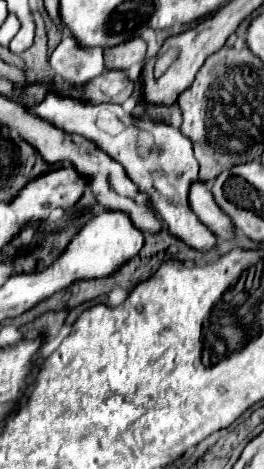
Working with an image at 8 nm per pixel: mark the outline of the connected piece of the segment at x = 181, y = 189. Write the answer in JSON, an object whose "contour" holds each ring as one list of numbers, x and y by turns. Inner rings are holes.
{"contour":[[53,92,47,94,47,98,39,106,35,106,35,114,69,134,79,134,95,142,99,150,117,160,125,168,127,176,131,176,131,180,139,186,139,190,151,196,153,208,157,210,157,214,175,238,183,240,189,248,197,252,211,252,215,248,217,238,205,224,199,222,199,218,189,208,189,188,197,180,199,162,193,156,191,140,187,140,177,128,153,124,151,120,135,120,117,104,91,106,79,100,65,100,63,96,57,96],[141,132,149,132,153,140,149,150,145,150,145,156,137,154,137,136]]}

